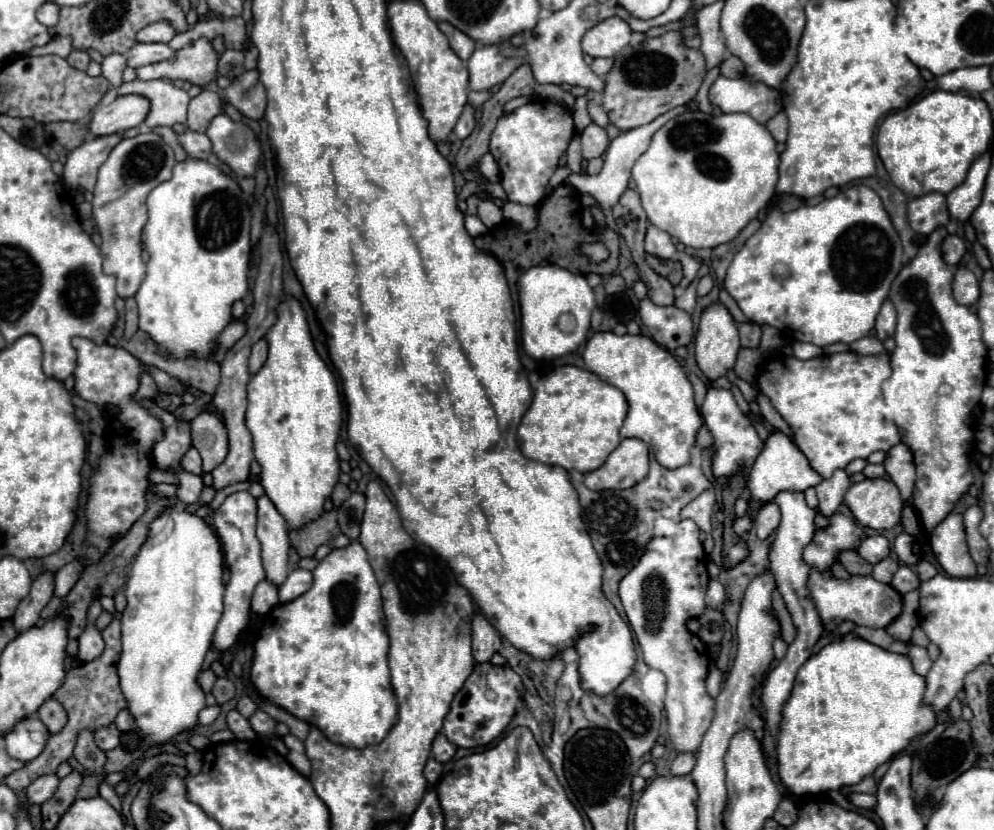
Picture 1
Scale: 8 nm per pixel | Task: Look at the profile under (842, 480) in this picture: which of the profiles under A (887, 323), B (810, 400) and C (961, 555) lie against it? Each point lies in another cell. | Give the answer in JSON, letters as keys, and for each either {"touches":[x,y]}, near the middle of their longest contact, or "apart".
{"A":"apart","B":{"touches":[833,471]},"C":"apart"}

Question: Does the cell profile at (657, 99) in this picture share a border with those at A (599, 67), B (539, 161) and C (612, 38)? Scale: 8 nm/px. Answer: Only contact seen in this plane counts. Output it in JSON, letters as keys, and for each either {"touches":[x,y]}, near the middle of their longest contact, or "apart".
{"A":{"touches":[610,69]},"B":"apart","C":{"touches":[622,49]}}

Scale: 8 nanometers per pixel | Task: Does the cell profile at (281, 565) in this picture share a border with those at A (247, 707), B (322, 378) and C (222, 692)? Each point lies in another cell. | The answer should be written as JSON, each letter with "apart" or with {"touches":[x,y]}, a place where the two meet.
{"A":"apart","B":{"touches":[276,510]},"C":"apart"}

